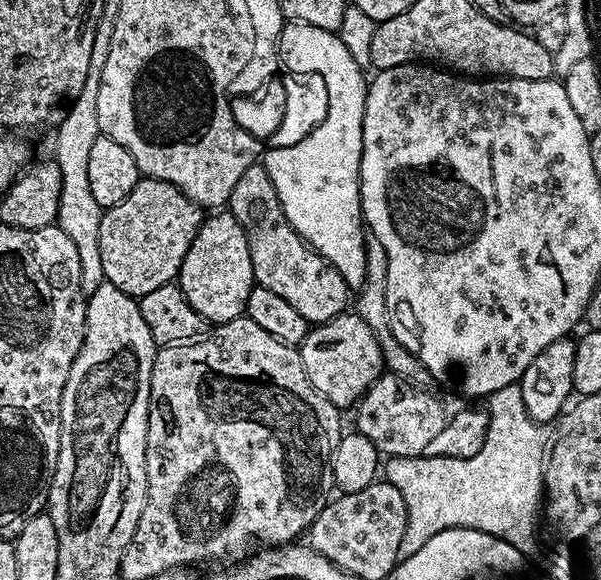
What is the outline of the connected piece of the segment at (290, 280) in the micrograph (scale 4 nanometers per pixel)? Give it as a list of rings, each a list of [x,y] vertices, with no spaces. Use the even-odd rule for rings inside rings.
[[[257,161],[250,165],[246,173],[238,177],[238,185],[234,185],[226,207],[246,233],[250,245],[250,261],[259,286],[271,289],[273,293],[278,293],[278,297],[290,301],[290,305],[294,305],[294,309],[306,317],[309,325],[325,323],[349,310],[350,288],[342,273],[327,263],[296,232],[294,225],[290,225],[278,201],[274,181],[270,181],[270,173],[266,173],[263,162]]]

